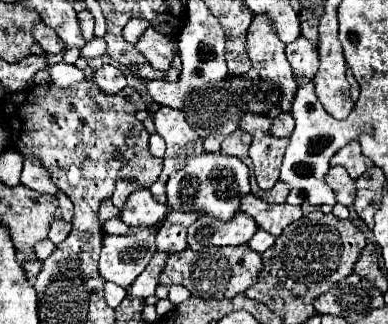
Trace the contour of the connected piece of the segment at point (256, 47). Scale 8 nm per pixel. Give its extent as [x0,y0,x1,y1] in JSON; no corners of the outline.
[247,16,297,112]

